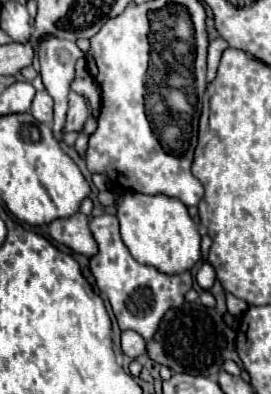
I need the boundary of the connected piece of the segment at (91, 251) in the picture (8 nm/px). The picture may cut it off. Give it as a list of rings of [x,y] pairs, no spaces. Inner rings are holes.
[[[76,212],[74,216],[64,220],[54,220],[50,224],[50,236],[58,244],[64,244],[70,250],[74,250],[76,254],[84,254],[92,258],[98,252],[96,240],[88,226],[88,216],[84,216],[82,212]]]

